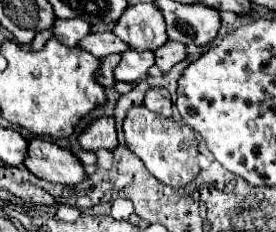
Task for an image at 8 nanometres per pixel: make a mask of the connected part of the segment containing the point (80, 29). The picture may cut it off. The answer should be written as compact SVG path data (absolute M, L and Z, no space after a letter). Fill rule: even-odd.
M55 19L53 27L51 27L53 39L61 41L67 47L75 47L79 43L79 39L89 35L89 31L91 31L91 27L83 19Z

